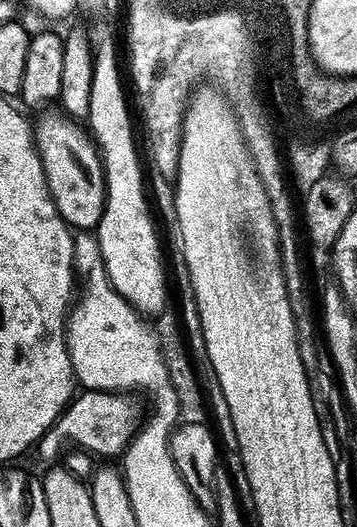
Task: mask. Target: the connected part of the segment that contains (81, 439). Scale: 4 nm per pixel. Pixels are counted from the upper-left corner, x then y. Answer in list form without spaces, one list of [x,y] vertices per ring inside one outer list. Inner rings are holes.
[[[83,391],[37,445],[36,450],[39,451],[41,460],[48,462],[47,464],[55,463],[66,442],[72,442],[96,456],[106,458],[102,460],[112,460],[114,456],[121,457],[140,428],[138,408],[131,399],[133,397],[125,393]]]

